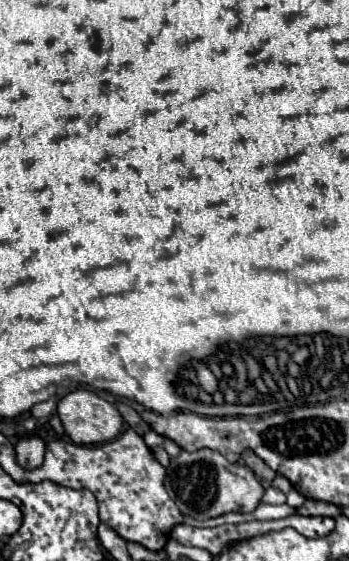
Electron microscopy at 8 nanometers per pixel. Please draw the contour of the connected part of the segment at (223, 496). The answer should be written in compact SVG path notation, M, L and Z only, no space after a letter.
M209 448L197 452L181 450L167 468L165 488L179 510L195 520L207 520L227 512L253 512L263 498L263 486L251 468L231 464L225 456Z

